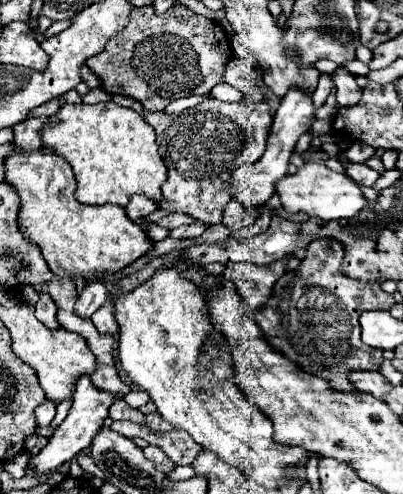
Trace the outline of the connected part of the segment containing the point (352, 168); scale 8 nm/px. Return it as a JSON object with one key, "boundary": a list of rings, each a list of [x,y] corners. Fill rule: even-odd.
{"boundary":[[[338,158],[338,162],[342,164],[344,172],[348,174],[355,182],[362,184],[364,186],[374,186],[376,180],[378,180],[378,174],[376,172],[372,173],[370,168],[366,164],[352,164],[352,162],[342,162],[342,158]],[[362,166],[362,168],[360,168]],[[373,177],[376,180],[373,180]]]}

